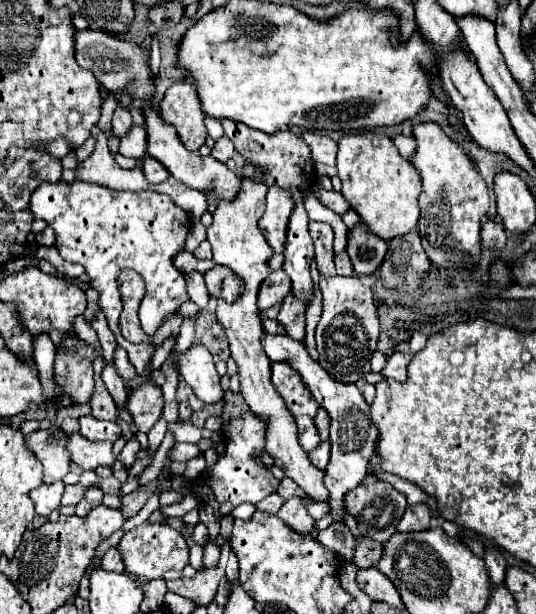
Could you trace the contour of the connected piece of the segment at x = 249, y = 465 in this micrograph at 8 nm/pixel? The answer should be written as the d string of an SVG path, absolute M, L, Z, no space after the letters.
M232 390L224 392L224 408L222 408L222 435L224 437L224 452L218 456L218 462L212 468L206 468L200 474L200 480L206 480L206 484L216 502L220 504L219 512L222 516L228 516L238 504L250 502L256 504L268 494L276 492L278 480L268 474L268 468L262 464L262 452L264 452L266 420L258 420L254 412L250 412L247 404L242 400L242 394L234 394Z

